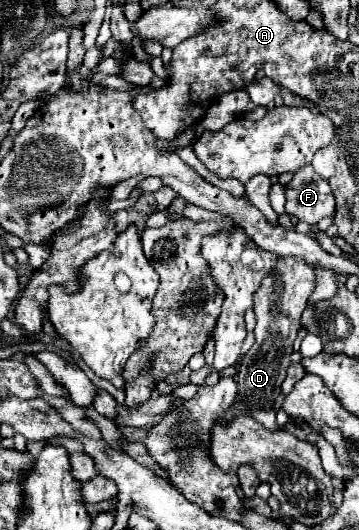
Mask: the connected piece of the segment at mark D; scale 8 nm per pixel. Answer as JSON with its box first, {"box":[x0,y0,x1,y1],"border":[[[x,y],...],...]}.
{"box":[237,258,315,410],"border":[[[279,258],[275,264],[273,274],[265,278],[261,290],[255,294],[255,344],[243,356],[239,372],[237,372],[237,386],[239,386],[239,402],[249,410],[269,410],[273,408],[279,392],[281,382],[285,380],[285,370],[291,364],[293,354],[293,340],[301,328],[301,314],[307,306],[307,298],[313,292],[313,276],[315,270],[303,262],[301,258]]]}

